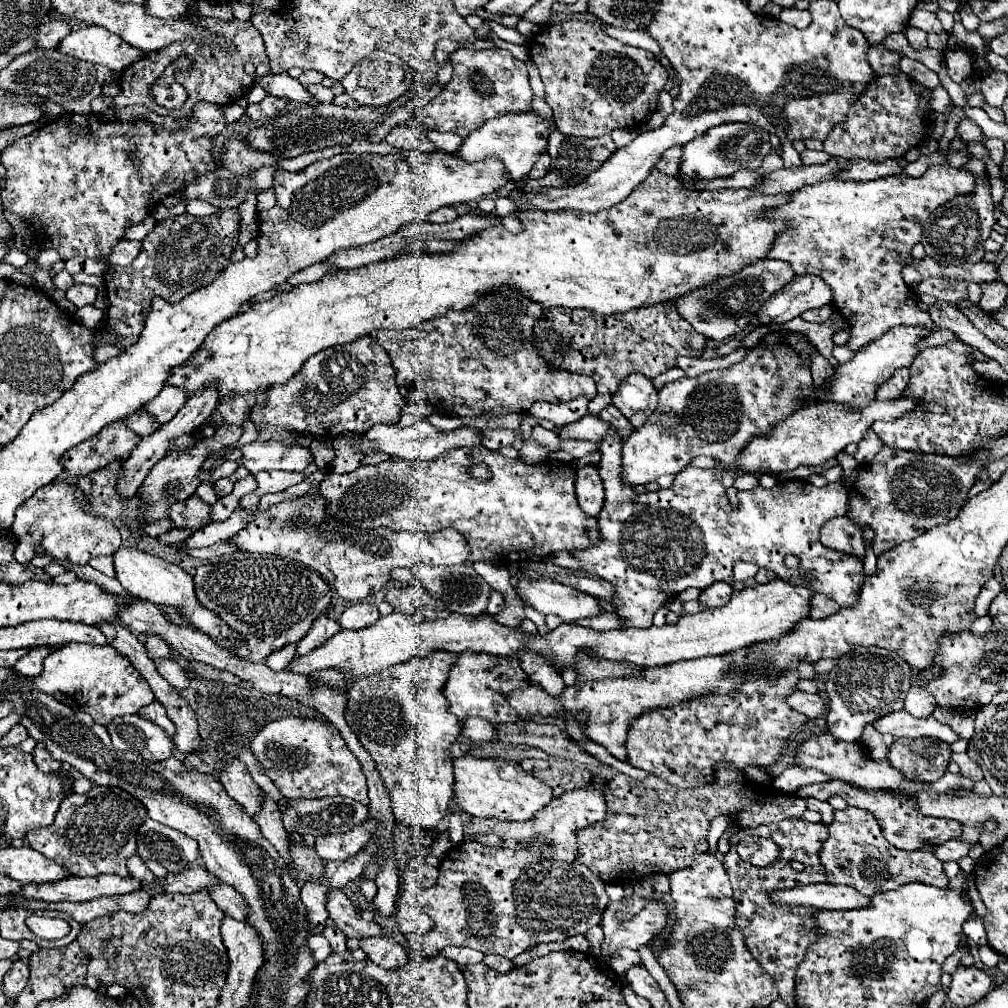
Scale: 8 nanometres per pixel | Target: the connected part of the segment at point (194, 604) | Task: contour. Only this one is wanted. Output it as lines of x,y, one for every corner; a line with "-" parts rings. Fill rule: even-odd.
120,547
116,553
114,553
114,571
116,571
116,579
122,583
122,587
134,595
134,597
140,597
144,601
150,601
154,605
172,605
172,607
178,607
182,611
182,615
202,633
210,635
210,637
234,637
238,639
238,635
228,629
228,625
212,611
204,609
196,595
194,595
194,581
192,577
180,569
178,565
172,565
160,557
154,557
150,553
144,553
140,551
138,547

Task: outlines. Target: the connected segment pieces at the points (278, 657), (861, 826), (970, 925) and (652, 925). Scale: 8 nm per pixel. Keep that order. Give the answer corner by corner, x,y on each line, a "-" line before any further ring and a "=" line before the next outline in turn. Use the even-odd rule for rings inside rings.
286,645
286,649
280,649
278,653
272,653
272,655
266,659
266,665
268,665
272,671
282,671
282,669
286,669
286,665
294,659
294,653
296,653
296,645
=
846,807
834,811
834,821
828,825
828,833
828,839
820,849
820,863
826,873
826,883
850,885
866,897
872,897
880,891
898,889
906,883
926,883
948,889
950,879
942,869
942,861
934,855
934,843
926,841
916,851
896,849
884,839
876,817
866,809
=
974,913
974,917
970,917
966,923
964,923
964,935
976,943
976,945
986,945
986,931
984,931
984,923
982,919
=
632,895
630,899
622,899
620,903
610,903
606,907
606,913
602,917
602,929
604,929
604,941
600,945
602,953
600,953
600,961
610,961
612,953
618,949
638,949
640,945
648,943
654,935
658,935
668,919
668,911
664,907
662,901
654,901
654,899
640,899
636,895

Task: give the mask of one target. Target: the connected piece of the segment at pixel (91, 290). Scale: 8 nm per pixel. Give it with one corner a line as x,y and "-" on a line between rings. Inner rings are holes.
72,285
66,291
66,297
76,305
76,307
84,307
84,305
92,305
96,299
98,289
92,285

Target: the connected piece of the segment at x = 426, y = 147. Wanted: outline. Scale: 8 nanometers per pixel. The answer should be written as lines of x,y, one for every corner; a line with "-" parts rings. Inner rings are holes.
396,125
384,139
386,143
400,147
400,149
416,149
420,153
432,153
436,147
428,141
424,127
408,127
408,125

